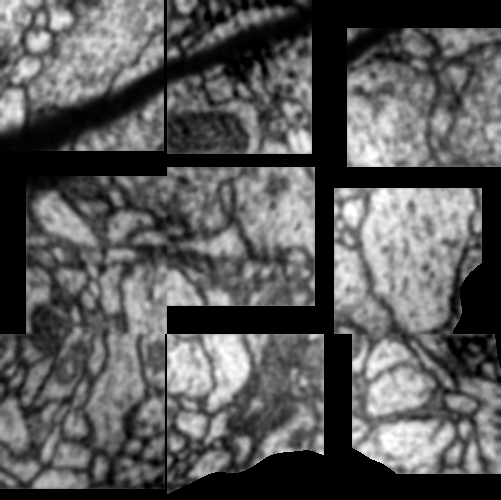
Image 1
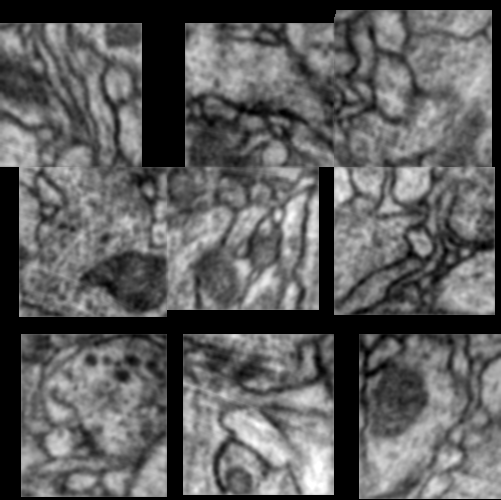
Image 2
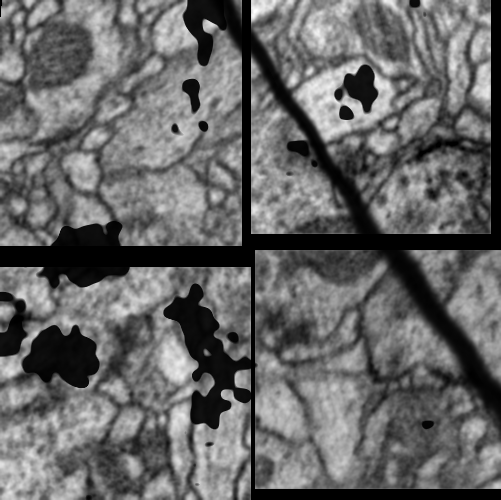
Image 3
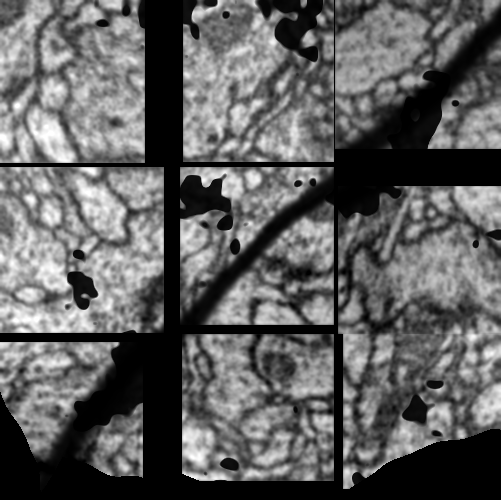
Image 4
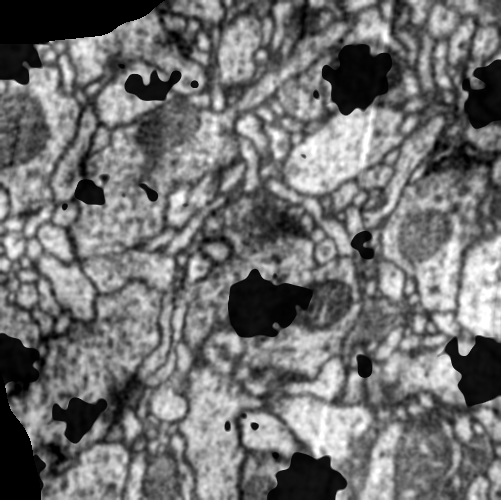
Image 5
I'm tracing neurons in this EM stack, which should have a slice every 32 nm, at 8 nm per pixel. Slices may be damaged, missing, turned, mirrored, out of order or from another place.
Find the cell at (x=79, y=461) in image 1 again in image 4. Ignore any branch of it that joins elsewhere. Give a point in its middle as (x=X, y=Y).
(x=193, y=443)

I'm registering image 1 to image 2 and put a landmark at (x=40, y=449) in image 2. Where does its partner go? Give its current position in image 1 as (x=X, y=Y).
(x=284, y=148)

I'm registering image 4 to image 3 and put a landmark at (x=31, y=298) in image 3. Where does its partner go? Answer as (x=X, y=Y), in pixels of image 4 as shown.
(x=52, y=278)

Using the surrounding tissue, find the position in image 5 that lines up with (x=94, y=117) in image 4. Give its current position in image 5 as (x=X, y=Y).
(x=96, y=224)

